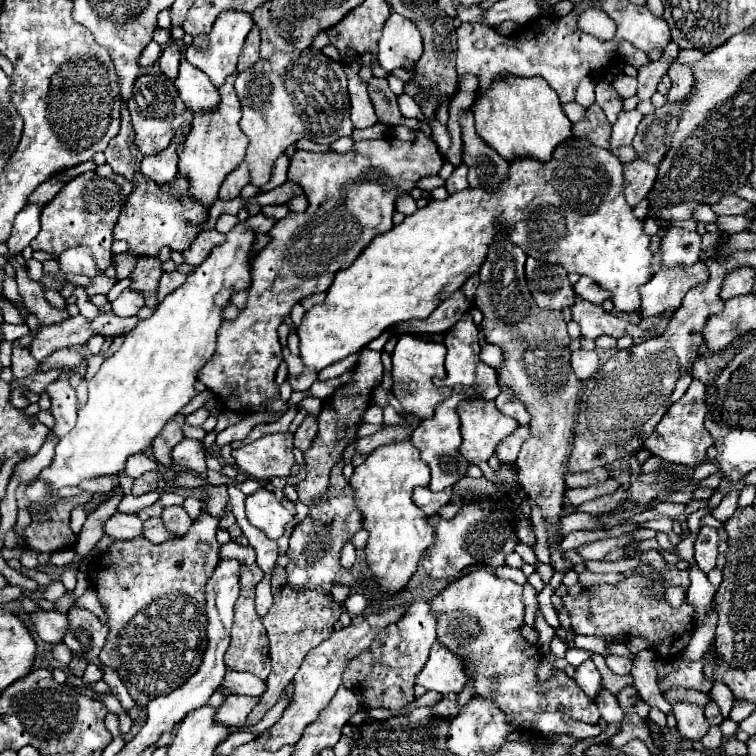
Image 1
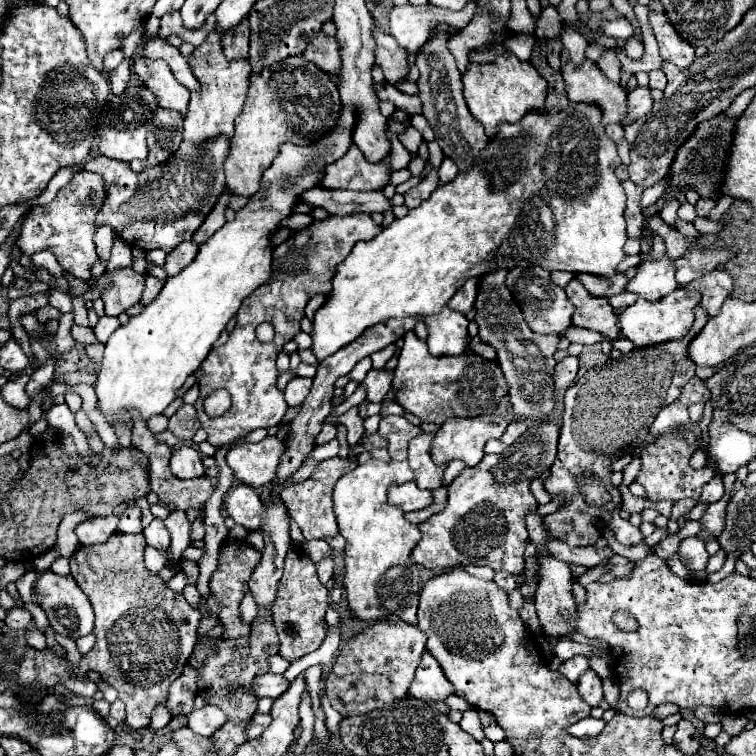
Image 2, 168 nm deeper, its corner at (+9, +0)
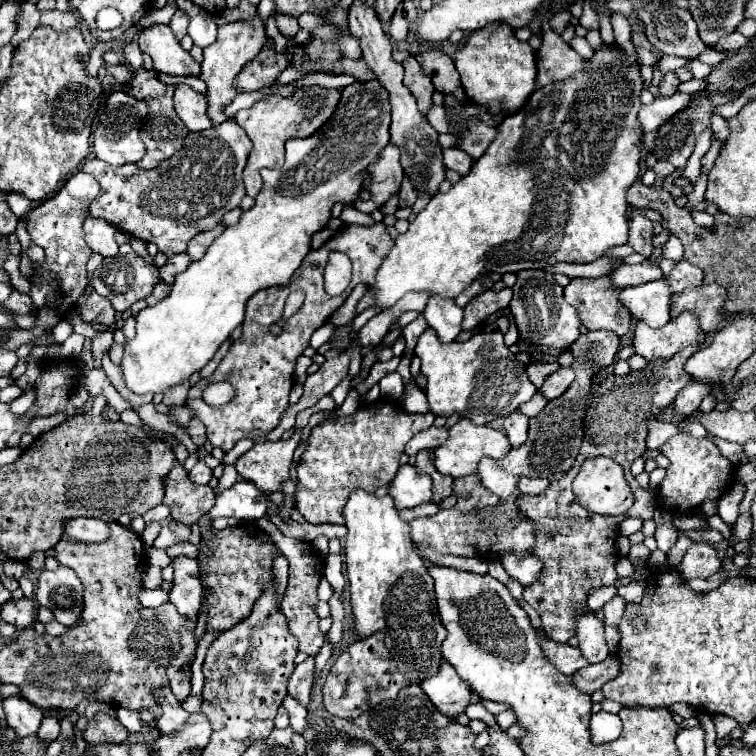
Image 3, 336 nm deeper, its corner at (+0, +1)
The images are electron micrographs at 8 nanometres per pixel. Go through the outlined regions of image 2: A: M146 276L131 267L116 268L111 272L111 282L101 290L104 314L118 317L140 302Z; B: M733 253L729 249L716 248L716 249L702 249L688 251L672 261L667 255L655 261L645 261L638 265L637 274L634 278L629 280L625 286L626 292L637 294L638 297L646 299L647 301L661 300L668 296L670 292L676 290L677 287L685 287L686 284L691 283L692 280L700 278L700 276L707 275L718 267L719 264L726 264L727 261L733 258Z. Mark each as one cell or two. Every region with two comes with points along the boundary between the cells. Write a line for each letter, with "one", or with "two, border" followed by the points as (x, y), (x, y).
A: one
B: two, border (673, 261), (674, 279), (678, 286)

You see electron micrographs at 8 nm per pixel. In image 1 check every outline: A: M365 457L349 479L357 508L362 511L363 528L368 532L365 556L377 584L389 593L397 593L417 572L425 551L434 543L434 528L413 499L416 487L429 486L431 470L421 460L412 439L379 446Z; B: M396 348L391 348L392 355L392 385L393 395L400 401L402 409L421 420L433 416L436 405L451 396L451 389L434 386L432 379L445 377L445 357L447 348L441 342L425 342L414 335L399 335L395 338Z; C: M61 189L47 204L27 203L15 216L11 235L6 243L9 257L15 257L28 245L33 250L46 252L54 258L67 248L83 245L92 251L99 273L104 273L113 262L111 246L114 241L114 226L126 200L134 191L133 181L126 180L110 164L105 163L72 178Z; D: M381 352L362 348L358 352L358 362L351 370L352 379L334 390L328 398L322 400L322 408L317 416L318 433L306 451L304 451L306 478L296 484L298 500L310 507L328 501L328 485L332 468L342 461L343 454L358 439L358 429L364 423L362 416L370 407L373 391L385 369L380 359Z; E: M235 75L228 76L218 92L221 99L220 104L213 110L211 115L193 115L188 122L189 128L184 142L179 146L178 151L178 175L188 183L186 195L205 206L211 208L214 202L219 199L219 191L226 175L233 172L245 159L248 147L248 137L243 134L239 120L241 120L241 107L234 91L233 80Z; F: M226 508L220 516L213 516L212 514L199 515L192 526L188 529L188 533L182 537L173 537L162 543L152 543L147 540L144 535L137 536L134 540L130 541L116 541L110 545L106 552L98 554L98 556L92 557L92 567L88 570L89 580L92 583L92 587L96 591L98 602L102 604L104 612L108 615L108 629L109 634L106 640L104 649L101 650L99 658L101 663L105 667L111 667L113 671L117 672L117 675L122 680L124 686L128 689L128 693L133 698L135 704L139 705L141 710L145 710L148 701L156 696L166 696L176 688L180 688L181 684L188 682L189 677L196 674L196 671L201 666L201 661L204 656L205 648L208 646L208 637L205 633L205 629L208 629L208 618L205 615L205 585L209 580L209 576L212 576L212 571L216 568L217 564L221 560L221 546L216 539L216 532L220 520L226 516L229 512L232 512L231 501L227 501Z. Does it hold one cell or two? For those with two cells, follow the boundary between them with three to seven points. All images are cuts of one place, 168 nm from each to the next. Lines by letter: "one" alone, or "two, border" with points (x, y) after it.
A: one
B: one
C: two, border (43, 205), (40, 212), (39, 231), (29, 244)
D: one
E: one
F: one

